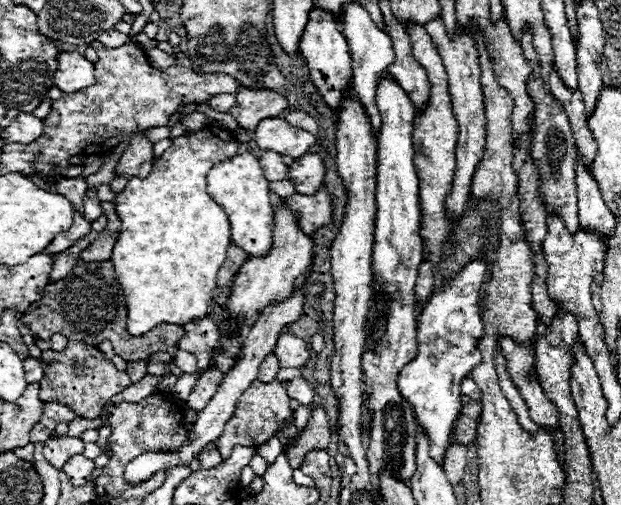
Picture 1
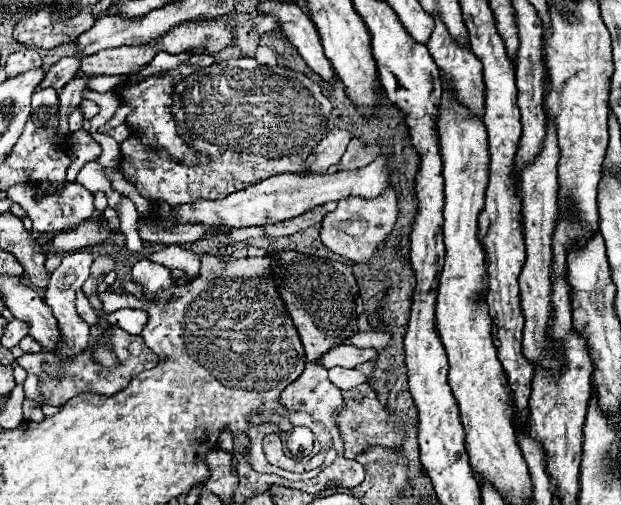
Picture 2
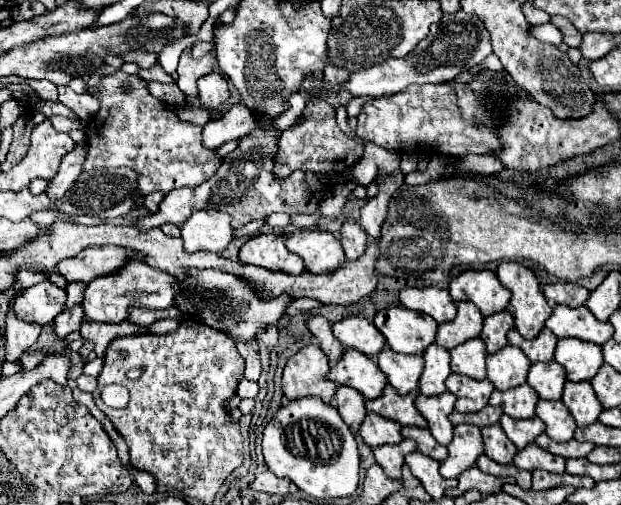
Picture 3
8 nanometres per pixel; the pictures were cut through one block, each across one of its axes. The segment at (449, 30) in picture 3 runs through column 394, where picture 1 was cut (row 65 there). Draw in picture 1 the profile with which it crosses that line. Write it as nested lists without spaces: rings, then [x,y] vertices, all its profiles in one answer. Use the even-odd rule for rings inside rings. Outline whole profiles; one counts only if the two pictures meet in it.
[[[60,52],[58,54],[58,70],[54,74],[54,86],[62,92],[78,92],[82,88],[92,86],[94,80],[94,64],[88,62],[78,52]]]

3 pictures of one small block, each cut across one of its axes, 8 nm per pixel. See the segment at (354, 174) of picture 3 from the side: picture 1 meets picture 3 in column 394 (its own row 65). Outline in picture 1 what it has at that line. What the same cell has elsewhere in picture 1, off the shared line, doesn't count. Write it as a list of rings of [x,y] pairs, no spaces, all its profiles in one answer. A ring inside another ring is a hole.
[[[150,48],[150,50],[146,50],[146,56],[148,56],[148,62],[150,62],[154,68],[160,68],[160,70],[170,68],[170,66],[176,62],[174,56],[170,56],[170,54],[166,54],[166,52],[158,50],[158,48]]]

